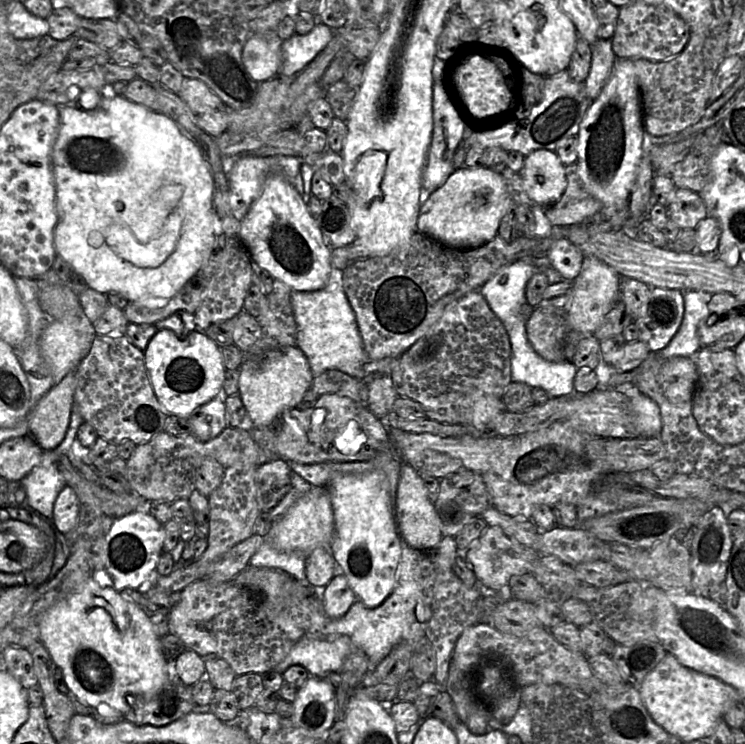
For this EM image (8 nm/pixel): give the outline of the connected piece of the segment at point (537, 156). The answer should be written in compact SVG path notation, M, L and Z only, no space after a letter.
M536 150L525 157L519 174L530 199L548 207L557 202L567 186L565 165L555 151Z

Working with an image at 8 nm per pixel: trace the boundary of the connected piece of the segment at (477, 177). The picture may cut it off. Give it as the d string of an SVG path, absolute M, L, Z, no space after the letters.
M460 167L421 205L417 231L456 249L469 249L491 241L508 206L505 176L489 168Z

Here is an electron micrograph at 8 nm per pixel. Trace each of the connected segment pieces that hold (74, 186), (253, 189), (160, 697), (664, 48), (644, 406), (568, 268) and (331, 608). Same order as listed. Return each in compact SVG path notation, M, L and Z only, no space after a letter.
M106 85L102 90L102 95L103 97L93 110L81 110L76 106L58 106L60 125L51 153L59 217L53 234L56 256L62 257L90 288L98 292L120 293L130 302L149 308L160 307L199 273L214 244L216 239L213 206L214 178L199 147L170 117L160 111L153 111L134 103L122 95L110 93Z
M245 154L238 157L223 157L224 173L229 184L229 205L235 219L240 223L248 213L252 204L260 196L265 182L272 174L283 175L297 190L304 200L309 198L304 193L302 176L300 173L300 161L293 156L274 155L269 157L258 157Z
M175 673L154 695L133 699L124 718L136 725L165 726L196 708L191 686L185 685Z
M634 1L619 8L611 42L617 58L665 62L675 58L684 50L691 33L689 25L671 8Z
M623 385L615 388L625 394L630 401L630 415L640 437L659 437L662 419L658 405L650 397L639 391L635 385Z
M555 238L546 253L551 267L559 272L563 280L573 281L580 273L585 254L567 238Z
M345 574L333 576L320 591L324 612L332 619L344 616L357 599Z

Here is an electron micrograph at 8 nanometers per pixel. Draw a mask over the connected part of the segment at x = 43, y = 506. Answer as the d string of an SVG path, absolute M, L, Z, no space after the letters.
M74 401L69 427L62 443L54 450L44 451L40 463L21 480L26 491L26 504L41 517L53 518L55 501L67 485L59 470L60 458L68 454L83 421L79 406Z

